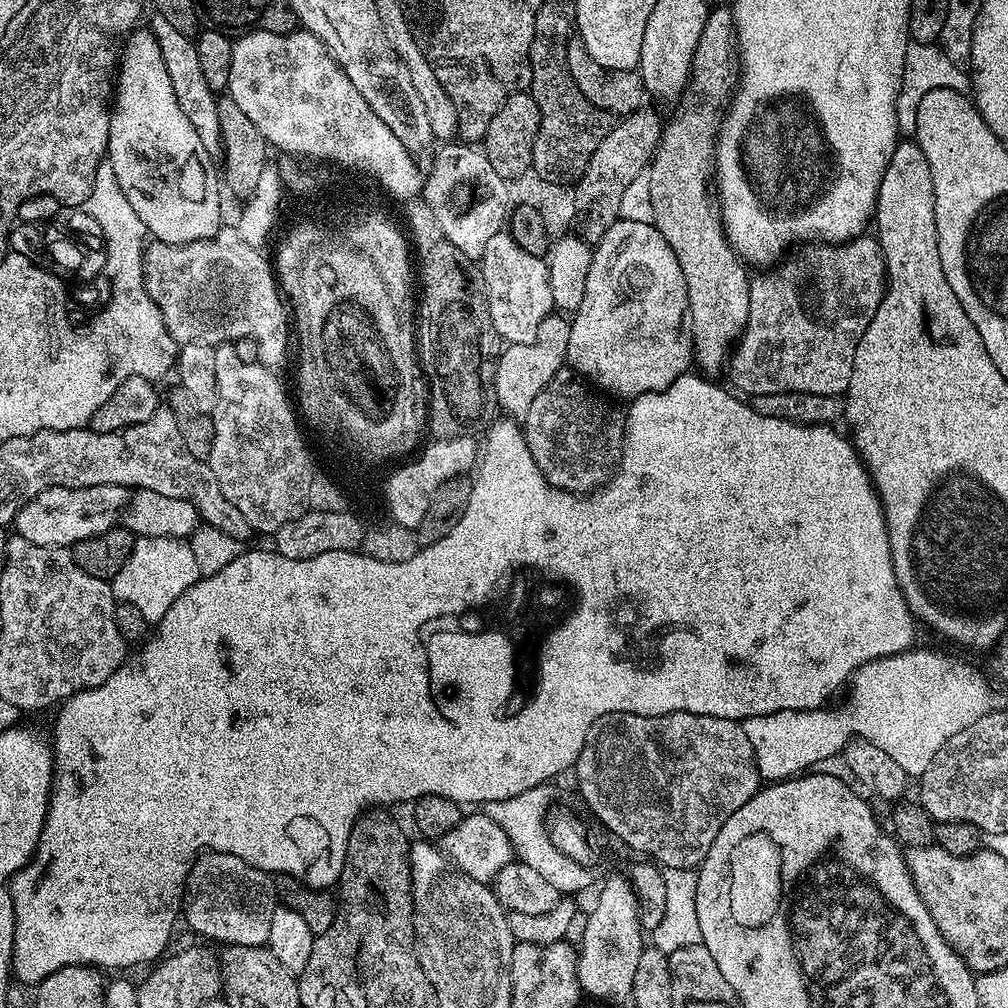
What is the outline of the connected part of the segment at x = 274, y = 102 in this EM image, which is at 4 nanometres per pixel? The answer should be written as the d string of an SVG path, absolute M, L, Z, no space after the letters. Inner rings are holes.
M248 30L241 36L244 37L240 41L237 39L232 46L226 92L234 102L238 102L242 114L246 114L246 118L250 118L254 126L258 126L273 149L278 148L281 153L292 153L317 162L331 162L344 170L357 168L360 172L369 172L390 195L406 200L405 202L421 195L420 187L424 180L420 177L419 166L412 161L415 160L413 153L408 152L406 146L398 142L390 126L386 126L386 122L382 122L382 118L374 114L370 102L362 98L358 86L354 86L354 82L317 36L303 30Z

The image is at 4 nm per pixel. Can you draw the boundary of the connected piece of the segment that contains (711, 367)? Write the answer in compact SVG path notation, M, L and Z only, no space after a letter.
M713 7L702 28L702 38L698 40L698 50L692 59L690 87L679 105L680 113L667 121L660 136L656 152L651 157L646 175L650 178L650 203L654 206L652 223L658 234L666 238L678 266L682 266L682 278L686 278L688 309L692 319L692 351L694 364L705 377L716 378L725 371L730 353L744 332L744 324L750 314L750 272L745 261L741 260L732 248L724 224L720 220L717 201L710 185L714 180L714 157L716 155L716 134L722 119L722 109L738 87L740 74L740 53L736 38L736 23L731 7Z

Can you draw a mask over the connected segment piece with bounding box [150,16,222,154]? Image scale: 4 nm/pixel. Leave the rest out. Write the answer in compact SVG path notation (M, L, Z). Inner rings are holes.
M156 16L150 24L150 30L156 36L158 46L162 50L162 62L166 62L166 74L170 74L170 86L174 86L174 98L178 98L178 106L182 106L182 114L190 118L190 126L198 130L198 138L202 138L205 153L219 153L220 127L218 126L217 93L206 82L206 74L202 74L202 62L198 62L198 50L193 37L182 34L182 30L174 30L166 18Z

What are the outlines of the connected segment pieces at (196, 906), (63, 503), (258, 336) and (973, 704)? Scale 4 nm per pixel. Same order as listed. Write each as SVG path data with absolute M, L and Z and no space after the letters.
M209 852L197 856L188 875L188 886L184 889L182 920L189 924L200 936L208 940L217 940L228 946L267 945L270 938L270 918L274 918L274 910L278 906L278 897L274 880L269 873L250 866L242 858L234 858L234 854L225 852Z
M117 484L89 488L48 488L22 506L14 521L14 532L26 538L26 542L34 542L34 546L68 548L117 527L129 499L129 489Z
M224 226L216 235L208 240L199 240L198 242L190 242L189 244L167 244L158 239L145 243L144 246L144 281L146 282L146 290L150 294L150 298L154 302L154 306L158 306L158 310L162 310L162 322L166 322L166 330L170 330L170 334L176 340L177 345L181 344L205 344L211 348L215 348L217 344L226 344L235 342L240 339L251 340L257 350L257 358L259 363L265 368L275 369L275 364L280 364L284 360L284 355L288 352L288 332L290 336L290 316L286 311L285 301L282 299L281 289L278 287L277 275L273 265L264 257L265 253L259 248L250 246L250 242L242 242L240 235L236 233L235 227Z
M913 646L907 652L899 652L893 656L887 656L881 660L872 660L868 664L863 664L860 669L852 676L850 681L850 689L852 693L848 696L848 705L841 712L828 712L827 707L812 708L809 712L775 712L774 714L762 714L761 716L752 716L749 720L743 721L746 734L752 743L752 749L756 755L756 768L760 771L761 777L764 778L791 778L807 773L809 770L815 769L816 764L822 761L822 758L827 758L831 755L843 753L845 746L853 737L869 740L874 742L874 746L878 746L882 750L886 750L886 754L890 754L890 758L894 758L894 762L898 762L898 766L902 766L902 770L906 770L909 778L919 778L923 772L930 766L930 762L934 759L934 754L954 734L961 733L966 729L966 726L973 725L983 715L988 715L995 712L1001 707L1002 702L996 697L996 692L992 688L988 688L988 684L971 668L968 664L963 664L962 661L952 661L950 657L943 656L940 652L931 652L928 648L920 648L921 646Z

